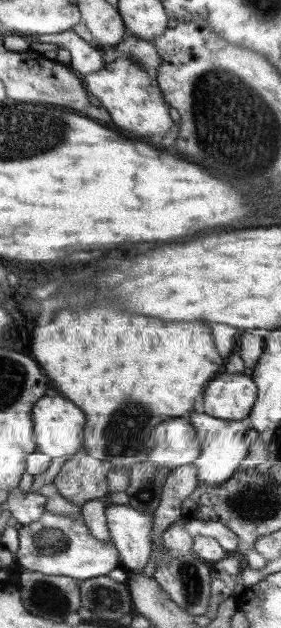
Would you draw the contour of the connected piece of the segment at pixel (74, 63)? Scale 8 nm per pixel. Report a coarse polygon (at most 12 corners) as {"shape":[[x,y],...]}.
{"shape":[[73,30],[39,35],[71,53],[69,66],[81,77],[105,67],[102,49]]}

